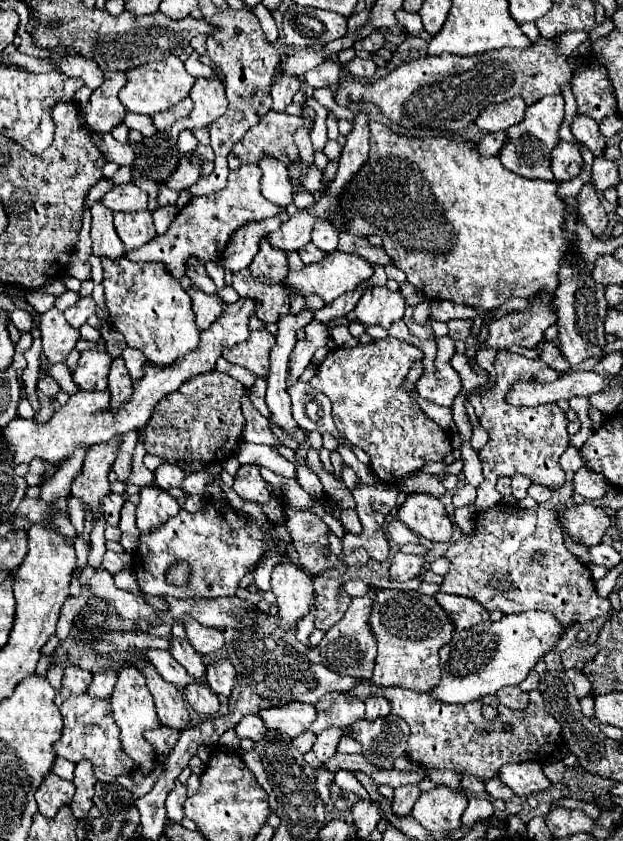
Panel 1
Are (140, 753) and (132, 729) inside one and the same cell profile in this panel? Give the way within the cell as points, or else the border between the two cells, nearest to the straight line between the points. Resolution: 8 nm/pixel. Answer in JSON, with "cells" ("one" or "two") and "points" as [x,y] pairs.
{"cells":"one","points":[[130,744]]}

